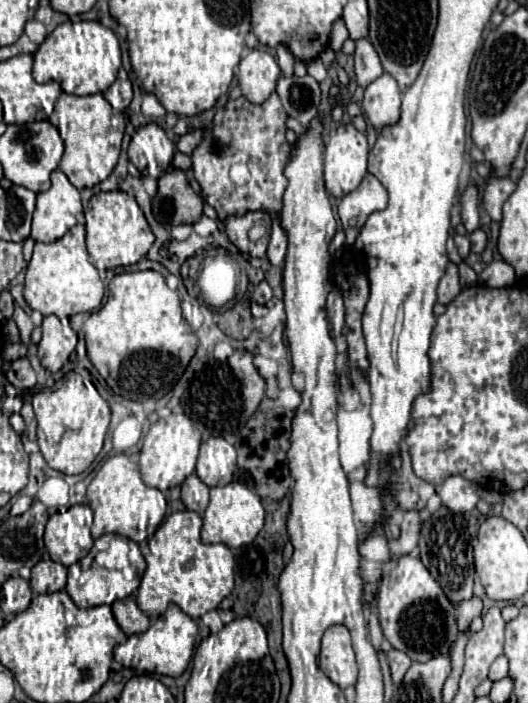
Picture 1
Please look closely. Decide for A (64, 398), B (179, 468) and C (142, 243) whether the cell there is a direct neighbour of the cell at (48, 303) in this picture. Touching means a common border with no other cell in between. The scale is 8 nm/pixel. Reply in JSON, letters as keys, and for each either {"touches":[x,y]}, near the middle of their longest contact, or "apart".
{"A":"apart","B":"apart","C":{"touches":[88,252]}}

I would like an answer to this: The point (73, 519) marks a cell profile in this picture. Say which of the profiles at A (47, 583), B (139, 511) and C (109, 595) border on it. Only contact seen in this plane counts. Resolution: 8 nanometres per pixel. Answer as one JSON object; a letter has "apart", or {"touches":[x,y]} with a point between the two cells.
{"A":{"touches":[57,561]},"B":{"touches":[93,519]},"C":{"touches":[84,556]}}

